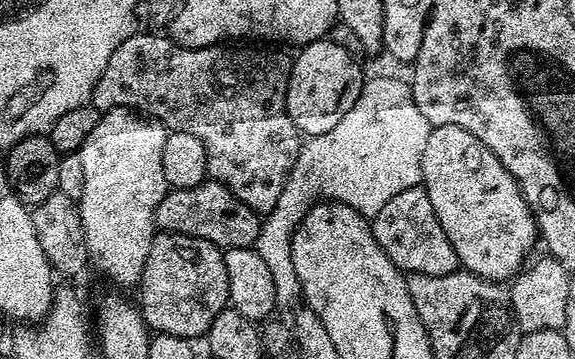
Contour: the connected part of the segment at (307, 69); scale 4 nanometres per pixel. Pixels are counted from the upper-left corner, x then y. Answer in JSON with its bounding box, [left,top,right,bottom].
[287,37,363,136]

